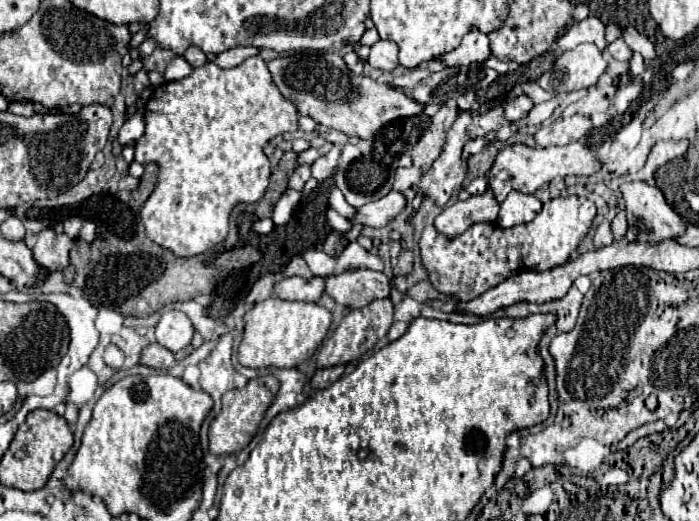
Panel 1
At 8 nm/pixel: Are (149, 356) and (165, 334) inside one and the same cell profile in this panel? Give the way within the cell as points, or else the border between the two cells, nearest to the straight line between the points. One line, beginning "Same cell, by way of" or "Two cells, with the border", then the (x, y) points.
Two cells, with the border (153, 340), (175, 354)

